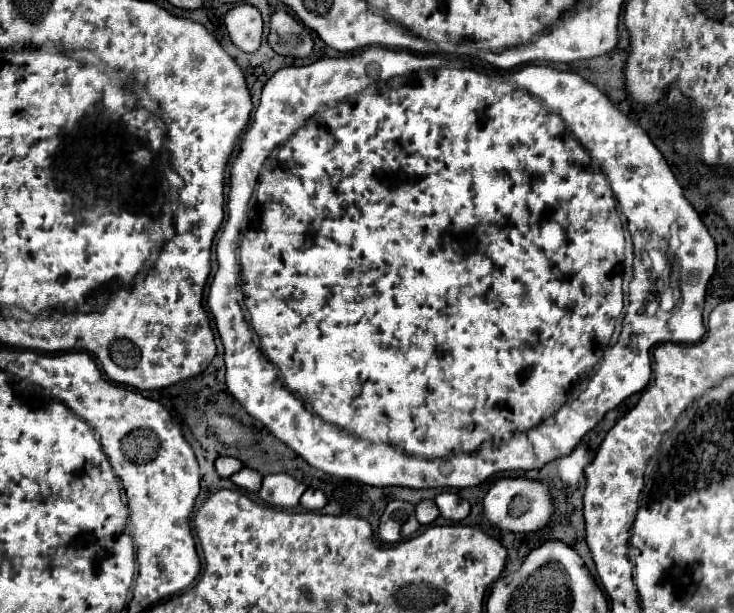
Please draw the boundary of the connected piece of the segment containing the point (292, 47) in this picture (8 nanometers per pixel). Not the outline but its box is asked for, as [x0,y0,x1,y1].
[267,11,313,59]

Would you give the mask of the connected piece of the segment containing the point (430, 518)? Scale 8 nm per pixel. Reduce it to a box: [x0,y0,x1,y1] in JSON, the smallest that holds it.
[415,501,439,525]

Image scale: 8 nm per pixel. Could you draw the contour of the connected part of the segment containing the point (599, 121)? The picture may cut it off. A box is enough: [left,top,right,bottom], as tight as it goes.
[207,47,717,489]

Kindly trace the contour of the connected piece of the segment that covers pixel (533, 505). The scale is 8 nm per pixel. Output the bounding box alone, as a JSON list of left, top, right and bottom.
[483,479,553,533]

